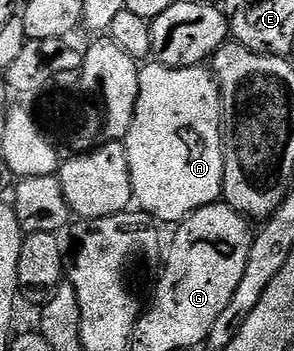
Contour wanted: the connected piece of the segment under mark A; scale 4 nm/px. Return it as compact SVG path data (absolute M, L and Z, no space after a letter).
M148 64L140 66L140 92L134 124L130 124L130 132L123 140L130 160L132 197L135 205L157 223L179 224L198 212L198 208L206 208L221 201L224 193L224 132L220 84L203 65L186 68L146 65Z

